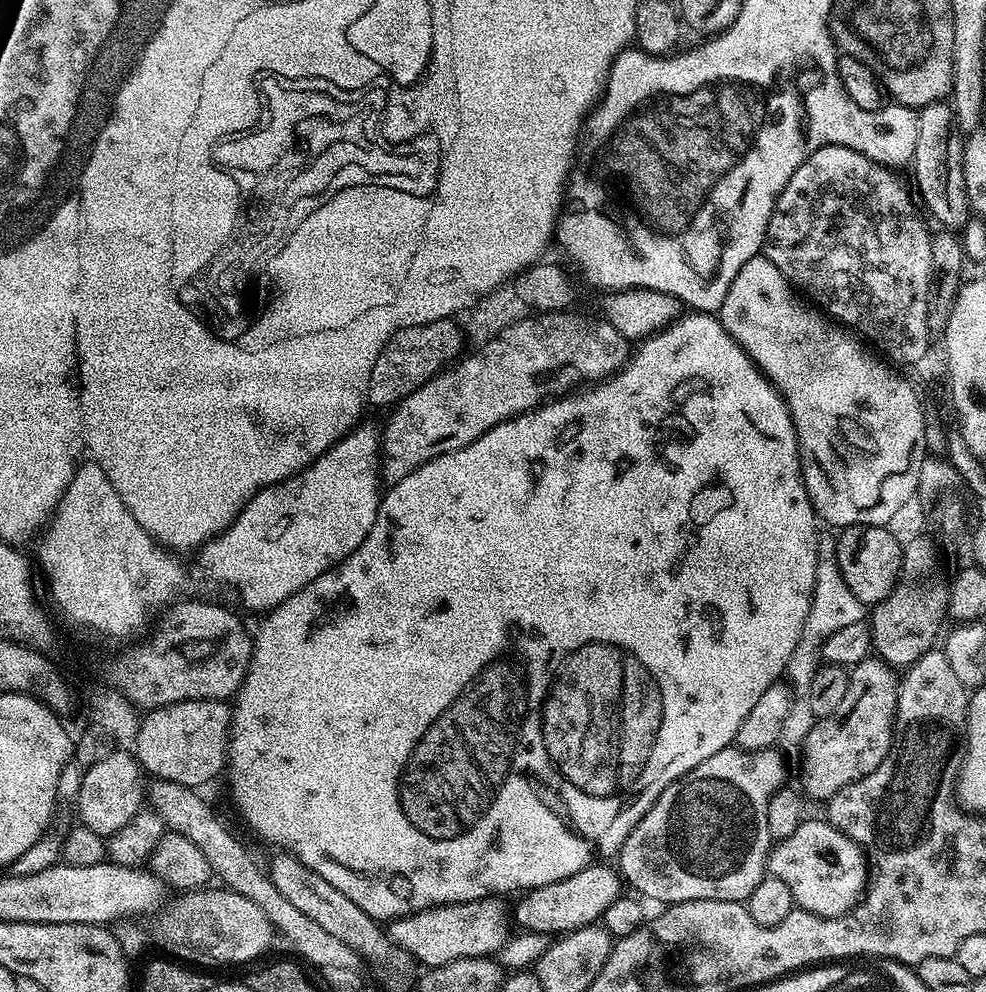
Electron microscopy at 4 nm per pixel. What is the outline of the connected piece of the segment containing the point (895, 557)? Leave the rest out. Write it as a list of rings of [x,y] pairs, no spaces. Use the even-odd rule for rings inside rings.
[[[853,524],[852,527],[843,529],[836,540],[836,553],[834,553],[836,565],[840,567],[842,578],[846,586],[850,586],[854,598],[858,598],[866,606],[874,606],[878,601],[886,599],[902,576],[904,563],[902,544],[901,541],[896,541],[894,533],[888,531],[892,530],[879,524]]]

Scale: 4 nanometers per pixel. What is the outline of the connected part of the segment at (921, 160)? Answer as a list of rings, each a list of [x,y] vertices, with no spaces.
[[[948,102],[928,104],[915,113],[918,126],[918,146],[914,146],[911,171],[916,171],[916,188],[934,219],[948,230],[960,230],[970,219],[966,178],[962,174],[964,143],[956,127],[956,113]]]

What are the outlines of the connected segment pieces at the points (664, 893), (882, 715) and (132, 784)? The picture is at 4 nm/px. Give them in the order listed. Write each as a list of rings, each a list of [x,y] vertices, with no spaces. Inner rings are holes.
[[[729,746],[666,786],[620,847],[618,871],[627,887],[629,884],[633,888],[629,889],[645,901],[657,900],[660,906],[691,900],[747,901],[754,886],[766,875],[768,851],[774,843],[766,826],[766,806],[770,806],[770,798],[785,783],[784,772],[772,754],[768,750],[743,752]]]
[[[878,658],[863,660],[850,669],[846,698],[842,698],[834,714],[817,719],[798,752],[799,787],[809,801],[827,802],[834,794],[838,794],[838,790],[878,770],[882,758],[886,758],[892,745],[897,687],[897,673]]]
[[[131,754],[125,756],[104,756],[96,760],[84,772],[80,789],[76,792],[76,808],[80,811],[79,823],[85,824],[94,834],[102,837],[114,835],[134,814],[142,811],[146,804],[145,773],[140,761]]]

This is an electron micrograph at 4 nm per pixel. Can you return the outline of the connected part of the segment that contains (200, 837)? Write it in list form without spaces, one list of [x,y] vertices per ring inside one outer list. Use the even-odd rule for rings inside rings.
[[[156,780],[153,785],[153,788],[152,785],[150,788],[150,808],[163,818],[165,829],[190,838],[190,842],[194,842],[198,850],[202,850],[206,862],[210,862],[213,877],[223,887],[250,898],[254,906],[260,907],[262,914],[270,918],[273,929],[279,935],[281,932],[292,943],[293,950],[297,952],[295,955],[301,961],[309,960],[317,970],[330,966],[351,970],[361,967],[360,953],[346,946],[346,942],[334,938],[334,934],[326,934],[326,930],[322,930],[318,922],[314,922],[309,916],[302,914],[302,910],[297,910],[291,902],[286,902],[286,898],[282,898],[282,893],[278,886],[274,886],[267,871],[261,865],[260,868],[256,865],[256,860],[248,853],[247,846],[216,817],[215,810],[200,797],[201,793],[197,789],[165,780]]]

